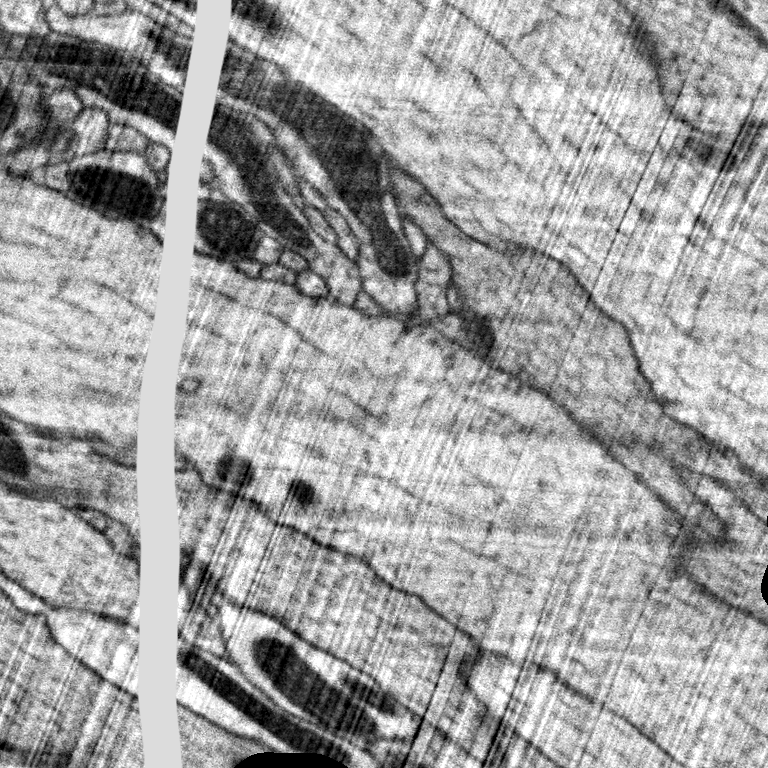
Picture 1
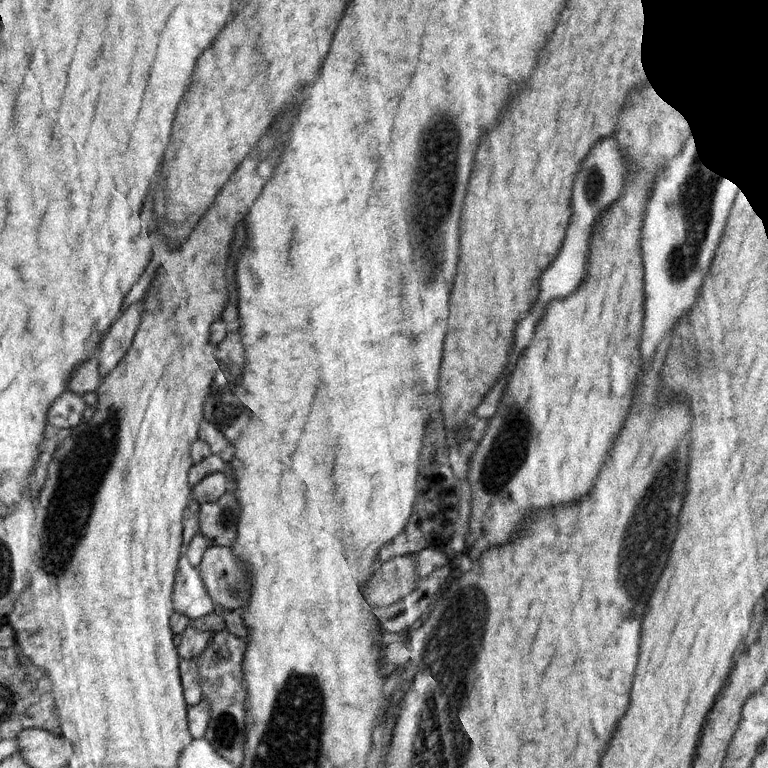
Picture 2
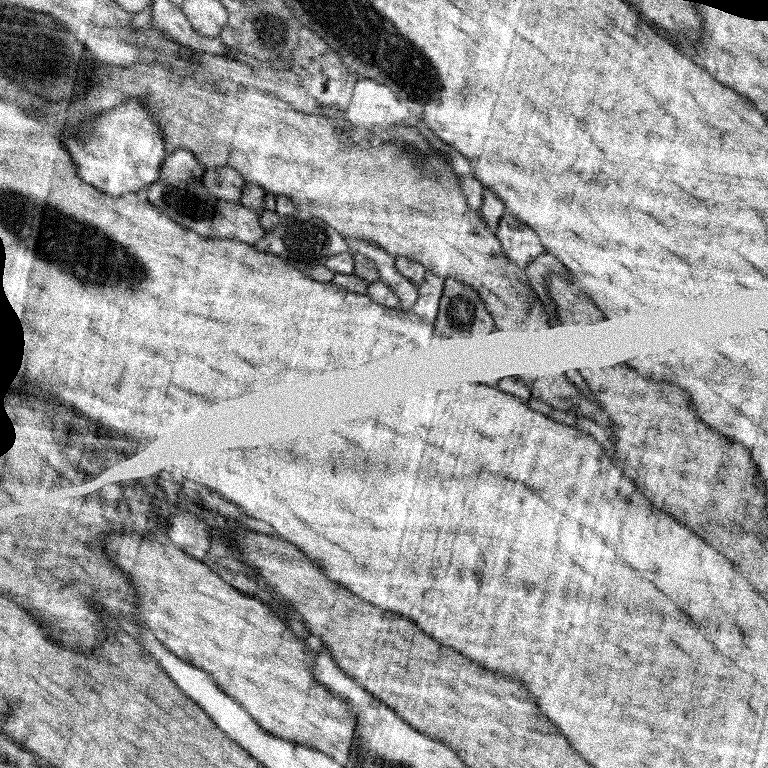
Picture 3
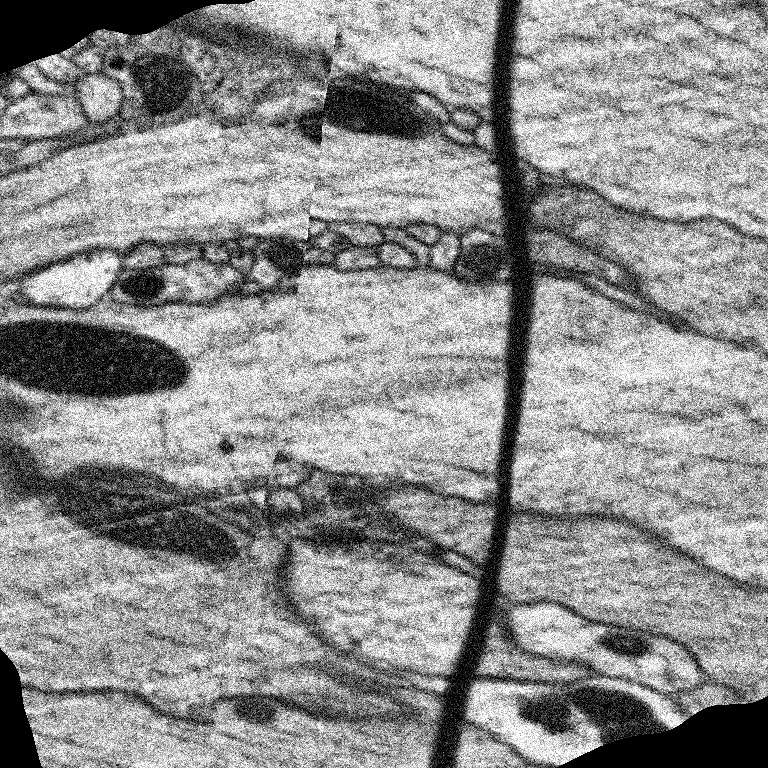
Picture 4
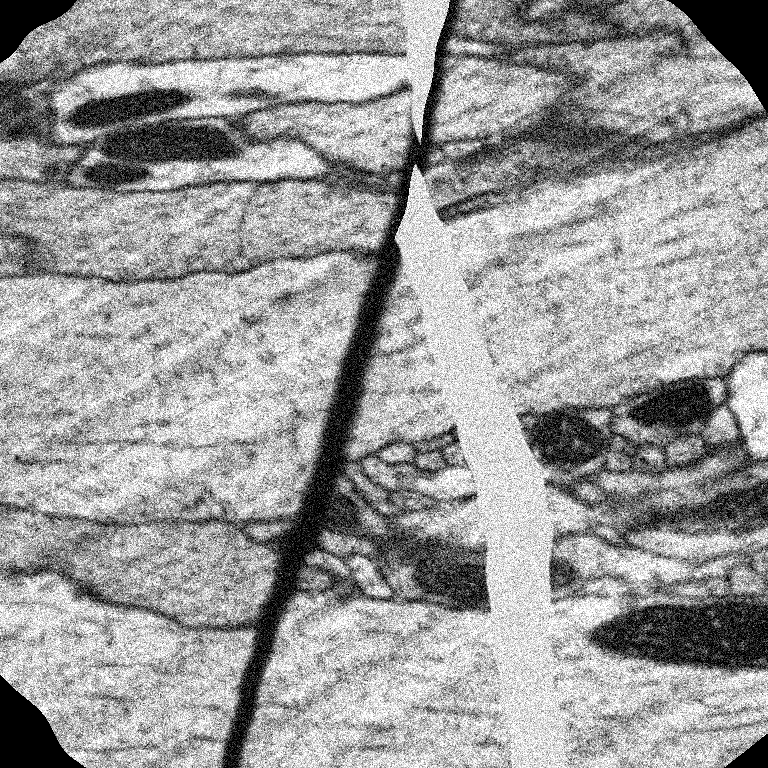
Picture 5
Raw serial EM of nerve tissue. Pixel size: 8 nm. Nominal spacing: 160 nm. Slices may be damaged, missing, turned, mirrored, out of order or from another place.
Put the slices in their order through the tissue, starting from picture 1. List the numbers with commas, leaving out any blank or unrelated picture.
1, 5, 3, 4, 2

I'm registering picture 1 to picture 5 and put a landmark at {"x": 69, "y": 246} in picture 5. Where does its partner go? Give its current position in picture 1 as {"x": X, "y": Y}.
{"x": 489, "y": 685}

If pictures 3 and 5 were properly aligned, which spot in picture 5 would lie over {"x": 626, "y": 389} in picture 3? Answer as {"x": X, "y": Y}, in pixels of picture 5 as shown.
{"x": 249, "y": 586}

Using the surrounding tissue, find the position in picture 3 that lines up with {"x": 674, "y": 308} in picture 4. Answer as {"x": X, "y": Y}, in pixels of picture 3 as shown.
{"x": 666, "y": 503}

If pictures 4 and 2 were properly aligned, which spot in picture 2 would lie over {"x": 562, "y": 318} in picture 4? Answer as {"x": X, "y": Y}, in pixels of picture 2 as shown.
{"x": 272, "y": 246}

